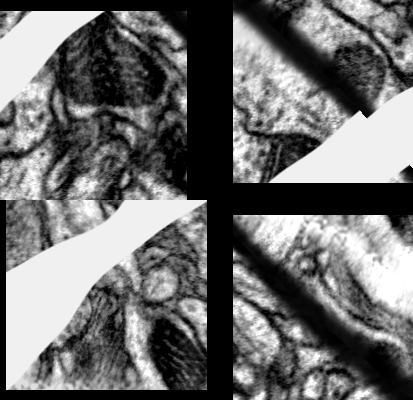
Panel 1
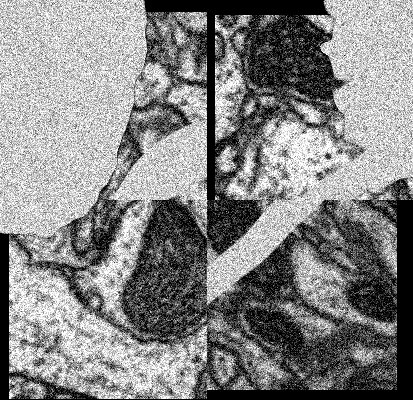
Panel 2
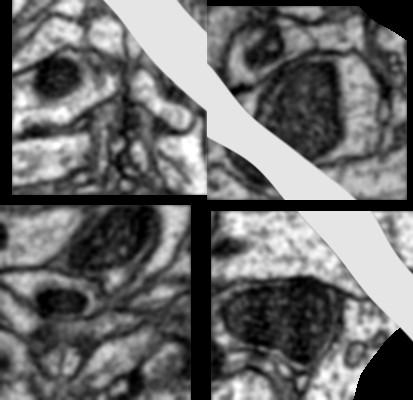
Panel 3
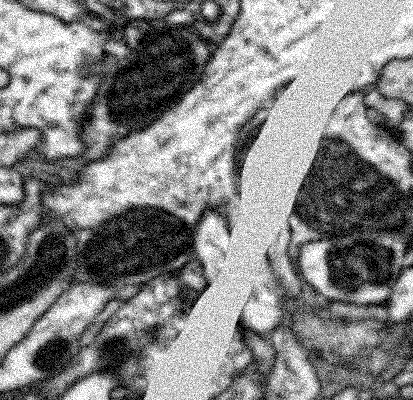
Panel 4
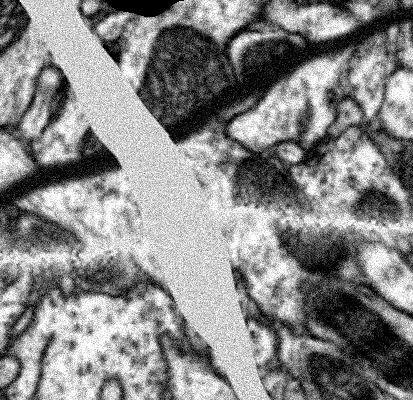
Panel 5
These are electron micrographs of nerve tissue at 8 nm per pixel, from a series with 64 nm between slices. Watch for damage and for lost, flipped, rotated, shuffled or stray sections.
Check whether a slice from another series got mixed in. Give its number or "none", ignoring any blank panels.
none

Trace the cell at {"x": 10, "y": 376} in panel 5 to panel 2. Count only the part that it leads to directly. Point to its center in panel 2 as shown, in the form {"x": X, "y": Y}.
{"x": 228, "y": 160}

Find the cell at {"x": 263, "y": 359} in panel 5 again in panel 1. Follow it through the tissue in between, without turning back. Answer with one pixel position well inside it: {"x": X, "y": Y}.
{"x": 313, "y": 385}

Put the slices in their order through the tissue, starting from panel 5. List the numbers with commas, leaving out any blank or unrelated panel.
5, 4, 2, 3, 1

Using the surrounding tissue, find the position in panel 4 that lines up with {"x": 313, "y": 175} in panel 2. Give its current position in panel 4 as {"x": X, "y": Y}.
{"x": 20, "y": 59}

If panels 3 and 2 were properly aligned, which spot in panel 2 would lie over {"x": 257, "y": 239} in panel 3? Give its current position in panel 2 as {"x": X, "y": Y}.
{"x": 153, "y": 388}

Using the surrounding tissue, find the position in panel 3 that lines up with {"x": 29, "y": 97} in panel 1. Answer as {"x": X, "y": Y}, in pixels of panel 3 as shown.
{"x": 340, "y": 379}

